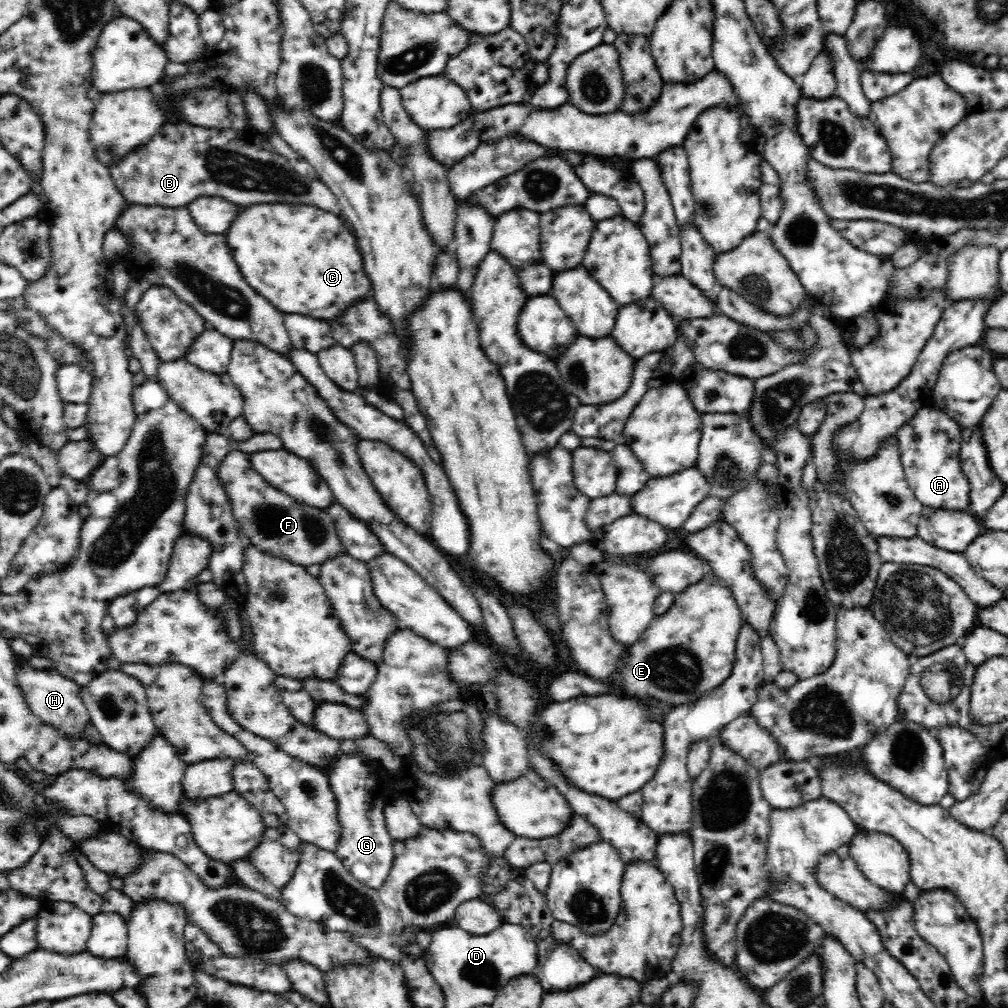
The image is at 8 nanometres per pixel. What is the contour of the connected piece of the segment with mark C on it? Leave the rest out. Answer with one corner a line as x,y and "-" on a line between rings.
254,204
240,210
238,220
223,233
232,258
246,283
258,294
266,297
280,312
299,314
330,321
342,314
348,304
370,298
370,279
364,272
363,258
358,252
356,238
340,214
326,212
315,206
290,204

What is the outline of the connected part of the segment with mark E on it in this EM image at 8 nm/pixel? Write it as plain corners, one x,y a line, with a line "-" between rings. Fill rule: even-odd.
712,571
708,572
696,584
690,584
686,590
675,593
672,606
664,614
656,615
640,639
627,647
624,656
616,664
616,672
608,680
599,682
577,669
572,669
554,675
554,680
550,682
546,692
548,700
554,700
557,703
582,695
614,695
626,691
624,696
656,699
670,707
694,702
706,692
716,689
730,676
742,620
743,616
733,592

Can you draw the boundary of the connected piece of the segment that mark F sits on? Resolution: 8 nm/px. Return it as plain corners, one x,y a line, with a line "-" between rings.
234,450
228,452
218,466
216,477
224,485
226,499
232,507
232,517
247,544
303,567
322,564
324,560
330,560
332,556
342,552
342,543
336,534
334,521
330,515
326,515
326,510
299,503
268,484
254,470
248,453

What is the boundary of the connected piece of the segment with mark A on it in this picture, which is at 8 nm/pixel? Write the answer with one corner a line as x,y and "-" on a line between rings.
930,402
897,430
898,446
909,488
924,507
970,512
970,483
960,467
960,425

